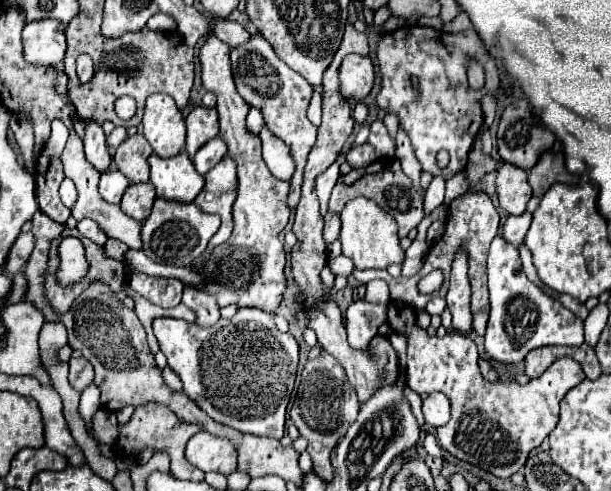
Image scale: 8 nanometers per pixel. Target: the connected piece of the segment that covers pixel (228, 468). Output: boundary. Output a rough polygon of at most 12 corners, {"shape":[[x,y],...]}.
{"shape":[[199,431],[187,459],[201,471],[229,475],[237,449],[229,439]]}

